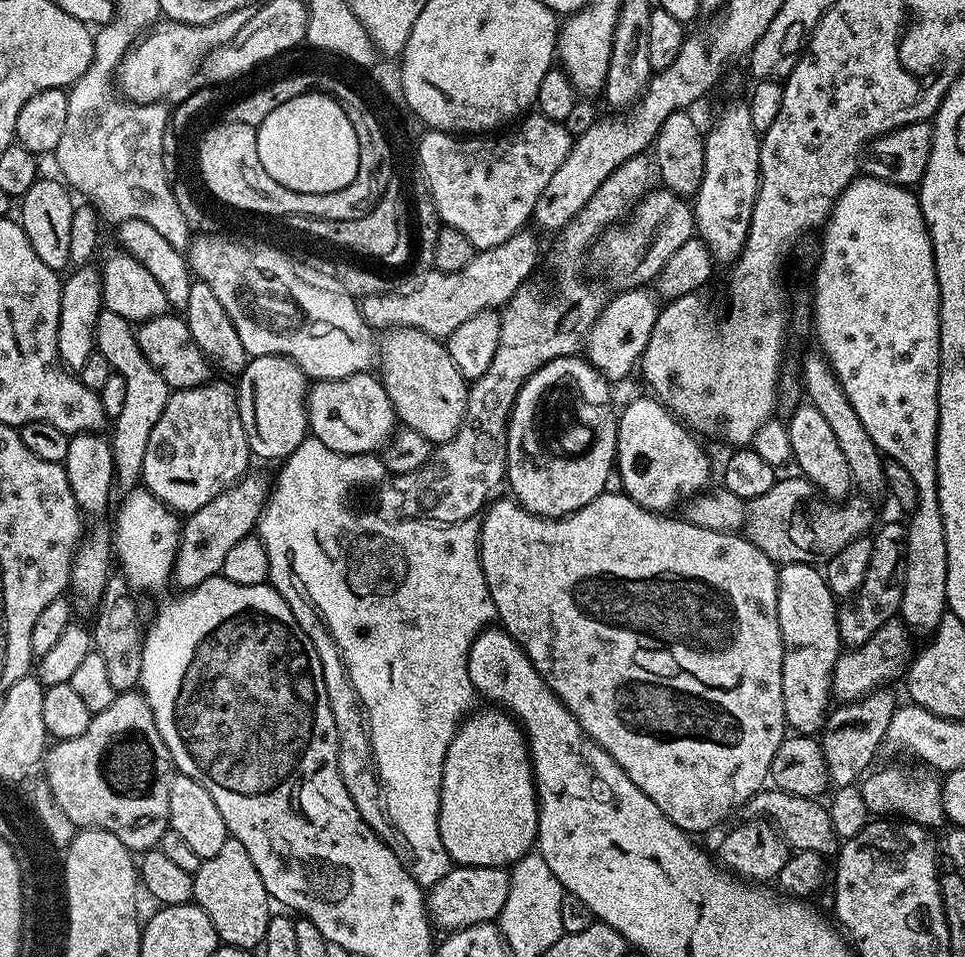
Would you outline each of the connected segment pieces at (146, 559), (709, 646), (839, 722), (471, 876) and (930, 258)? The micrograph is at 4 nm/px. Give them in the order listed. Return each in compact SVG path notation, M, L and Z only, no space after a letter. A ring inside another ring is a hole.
M140 486L129 491L120 504L120 513L114 524L114 556L119 571L133 589L160 588L172 580L172 568L176 565L176 551L180 549L182 520L160 499Z
M604 491L601 496L594 498L594 502L582 506L582 510L559 518L536 516L533 512L527 512L525 508L520 507L512 498L507 498L508 500L493 499L487 505L480 520L480 565L484 571L484 577L488 583L488 589L492 595L492 601L503 631L518 641L520 649L527 654L530 662L538 670L538 674L548 683L550 690L554 690L554 694L563 702L566 710L570 710L570 714L574 714L574 718L580 723L582 730L586 730L589 738L598 746L602 746L602 750L606 750L606 754L610 754L610 758L614 758L614 762L618 762L618 766L622 766L622 770L626 770L630 782L634 782L634 786L638 786L638 790L642 790L642 794L646 794L646 798L650 798L650 802L654 802L654 806L658 806L658 810L662 810L662 814L666 814L666 818L670 818L670 822L674 822L674 826L678 826L683 832L689 834L708 832L711 828L718 827L731 812L739 813L745 802L765 787L772 770L774 754L778 754L778 746L786 739L784 707L782 706L782 654L784 647L782 646L782 634L778 630L778 578L776 577L778 568L770 558L766 558L766 554L762 554L762 550L758 550L758 546L754 546L743 535L699 528L696 524L691 524L687 518L668 520L672 518L638 506L638 502L634 502L629 496L624 495L623 491L612 491Z
M881 686L871 696L863 696L853 704L833 707L825 719L819 742L824 755L827 779L831 783L833 780L836 788L856 784L873 767L872 759L877 759L886 726L890 726L890 718L894 718L898 707L898 699L896 700L894 693L887 692L888 690Z
M454 866L434 887L427 889L426 903L431 923L437 929L455 930L495 921L506 903L510 876L504 868L490 866Z
M857 175L850 181L846 190L832 206L832 212L825 222L820 240L820 261L816 264L816 273L812 276L812 288L810 288L812 313L811 327L816 330L816 340L819 351L824 353L824 359L828 367L838 378L850 406L854 406L854 414L862 426L874 438L874 446L887 459L906 466L910 478L918 488L918 502L916 508L906 520L906 554L904 555L904 589L902 590L902 602L900 603L899 619L908 625L913 633L925 632L931 634L940 625L940 619L948 607L946 598L946 530L942 526L942 510L938 502L938 482L936 481L936 439L938 438L938 378L940 377L940 291L938 290L938 278L936 277L936 263L934 262L934 250L932 239L928 233L928 227L924 221L924 215L920 209L920 197L912 188L903 188L890 182L882 182L873 176Z

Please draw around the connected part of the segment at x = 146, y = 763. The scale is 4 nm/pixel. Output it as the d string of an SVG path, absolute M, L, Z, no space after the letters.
M143 692L119 693L114 702L106 706L106 710L93 715L86 734L55 741L44 753L42 772L43 768L43 779L57 806L62 808L77 829L101 828L112 832L118 842L133 850L155 849L165 832L169 831L170 782L174 769L170 750L166 750L166 742L162 742L162 734L158 734L158 726L154 726L154 714Z

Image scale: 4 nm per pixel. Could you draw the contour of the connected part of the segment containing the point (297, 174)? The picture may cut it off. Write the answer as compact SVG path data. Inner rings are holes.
M321 91L301 92L298 98L290 98L290 102L282 102L270 110L270 114L259 121L256 141L258 158L262 158L266 174L270 174L274 182L286 186L286 190L294 190L298 194L330 194L350 186L350 182L354 182L354 174L358 174L358 134L354 134L354 126L350 126L346 110L338 106L333 96L325 96Z

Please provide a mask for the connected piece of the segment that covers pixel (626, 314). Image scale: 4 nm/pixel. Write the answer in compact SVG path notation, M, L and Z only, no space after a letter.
M647 287L625 288L619 294L613 295L605 304L600 312L600 317L594 322L594 326L588 332L586 341L586 359L589 364L595 368L609 381L617 382L616 380L624 380L640 363L640 356L646 350L646 342L650 342L650 330L654 330L654 322L658 318L661 305L656 304L658 296L655 291L649 290Z

